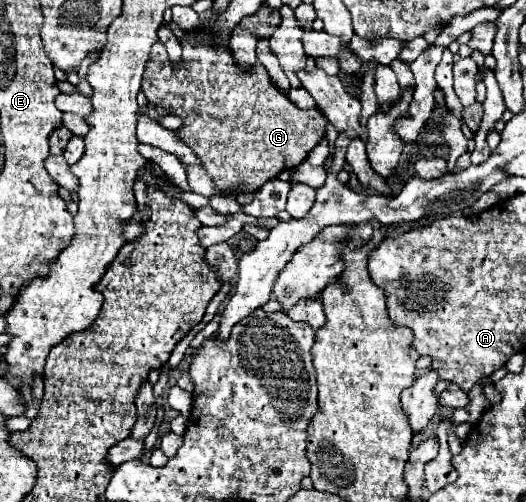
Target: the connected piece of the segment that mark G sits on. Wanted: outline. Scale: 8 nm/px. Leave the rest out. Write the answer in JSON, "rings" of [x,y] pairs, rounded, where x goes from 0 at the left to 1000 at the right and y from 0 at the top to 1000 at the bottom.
{"rings":[[[376,58],[361,62],[342,78],[342,90],[350,98],[350,125],[342,137],[331,137],[331,129],[319,118],[319,106],[308,86],[289,90],[285,118],[278,125],[274,157],[270,157],[270,181],[278,197],[308,217],[319,217],[323,225],[338,229],[350,249],[335,261],[335,273],[354,285],[376,321],[384,325],[388,341],[407,361],[407,373],[422,384],[487,384],[506,361],[525,357],[529,345],[567,333],[582,309],[593,301],[597,289],[605,289],[616,277],[616,261],[624,249],[624,237],[612,229],[605,213],[597,217],[570,217],[563,213],[540,181],[532,181],[506,133],[487,122],[483,133],[460,137],[433,94],[433,78],[418,78],[399,58]]]}

